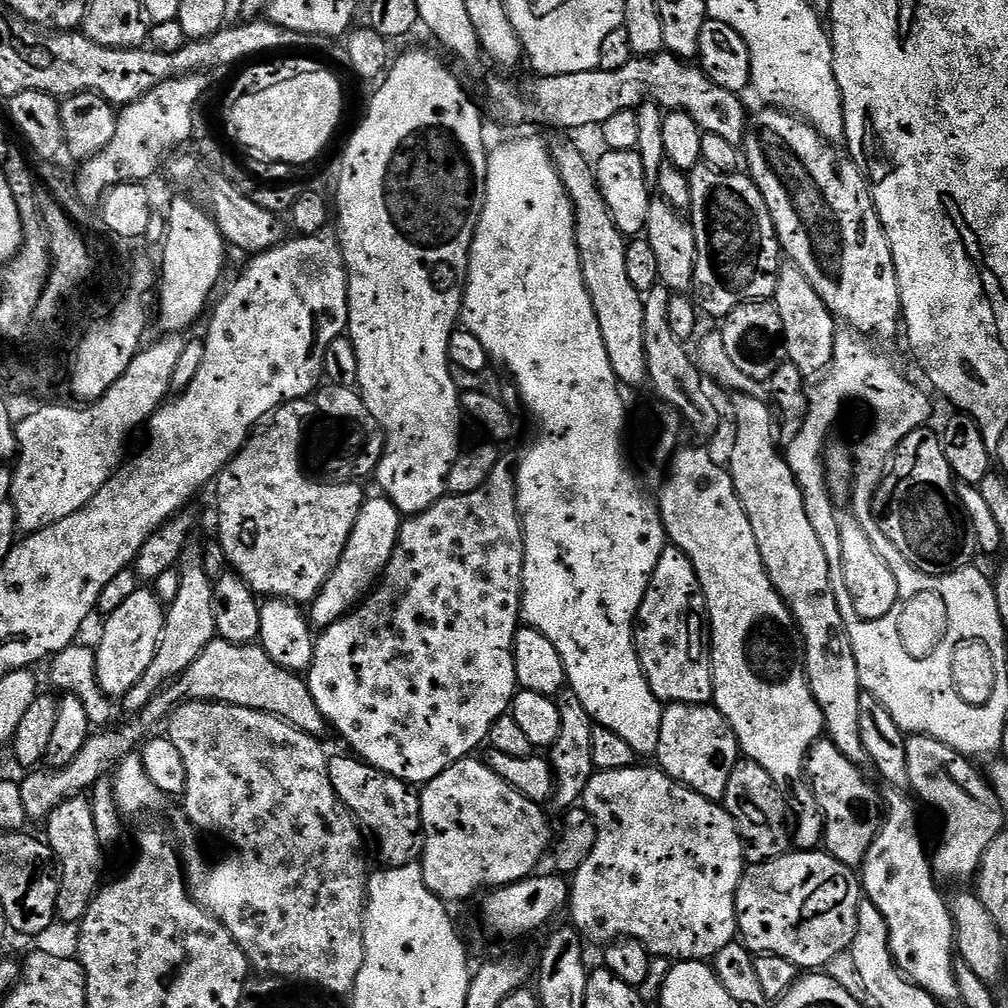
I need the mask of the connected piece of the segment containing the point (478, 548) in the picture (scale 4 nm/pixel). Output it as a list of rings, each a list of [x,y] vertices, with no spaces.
[[[501,458],[498,466],[470,494],[461,496],[445,495],[434,506],[417,516],[407,517],[401,523],[398,542],[390,562],[386,566],[382,579],[374,591],[347,616],[323,629],[316,640],[316,653],[312,667],[306,673],[308,689],[318,702],[318,710],[327,718],[331,731],[337,732],[364,763],[404,781],[409,786],[429,784],[438,774],[442,774],[459,760],[467,760],[481,743],[487,741],[490,730],[498,718],[502,718],[511,709],[512,697],[518,691],[512,643],[516,629],[521,623],[520,594],[524,591],[524,528],[520,525],[520,507],[516,501],[516,468],[508,465],[508,460]]]

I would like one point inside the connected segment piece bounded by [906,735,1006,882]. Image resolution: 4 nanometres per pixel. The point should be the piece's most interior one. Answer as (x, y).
(973, 816)

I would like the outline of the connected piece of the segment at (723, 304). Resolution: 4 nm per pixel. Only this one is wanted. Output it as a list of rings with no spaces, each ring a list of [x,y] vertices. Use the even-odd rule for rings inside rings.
[[[701,162],[691,170],[688,181],[692,191],[690,223],[698,242],[698,258],[694,270],[694,299],[699,311],[708,316],[729,316],[740,304],[768,302],[776,295],[782,267],[780,239],[770,218],[770,210],[752,177],[740,172],[719,172],[707,162]]]

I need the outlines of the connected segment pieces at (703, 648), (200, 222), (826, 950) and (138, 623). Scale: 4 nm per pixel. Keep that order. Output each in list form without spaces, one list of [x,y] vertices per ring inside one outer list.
[[[666,546],[662,550],[662,554],[658,558],[658,566],[654,570],[654,574],[648,583],[646,594],[640,603],[640,609],[636,612],[636,622],[634,625],[634,639],[636,642],[636,653],[640,659],[640,665],[644,671],[646,682],[650,686],[650,690],[665,705],[669,704],[712,704],[712,649],[710,647],[710,625],[708,623],[708,603],[704,597],[702,586],[698,582],[698,574],[694,570],[694,566],[690,562],[690,558],[686,558],[686,554],[681,548],[675,546]]]
[[[176,200],[166,212],[168,231],[162,249],[164,268],[162,264],[158,272],[158,293],[160,324],[168,334],[187,333],[187,328],[209,311],[212,291],[224,272],[226,241],[215,219],[205,209],[204,212],[192,200]]]
[[[790,850],[785,856],[779,856],[773,860],[767,860],[764,864],[753,864],[745,867],[744,877],[740,879],[740,885],[736,891],[736,927],[742,943],[754,954],[777,956],[794,962],[800,970],[820,970],[828,965],[830,958],[849,951],[854,942],[854,934],[858,926],[858,906],[862,899],[862,884],[857,873],[848,868],[842,862],[838,862],[833,856],[824,850]]]
[[[148,586],[137,587],[136,592],[130,594],[130,598],[126,598],[126,602],[122,602],[122,606],[118,606],[118,610],[107,613],[105,620],[108,621],[105,622],[104,629],[100,632],[100,645],[95,645],[94,648],[97,682],[105,695],[111,698],[123,698],[134,684],[142,678],[146,668],[153,662],[160,640],[163,638],[165,613],[166,605],[164,601],[159,600],[155,591]]]

